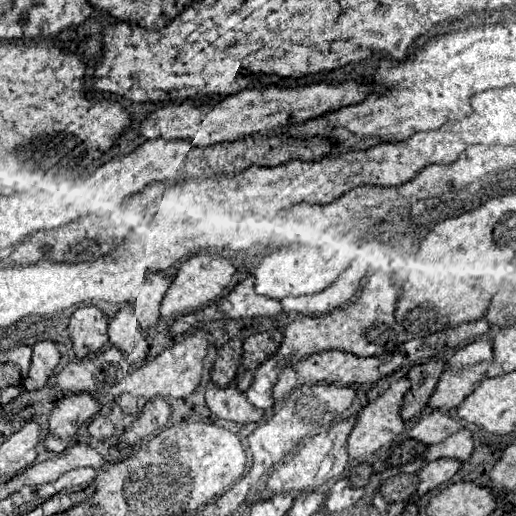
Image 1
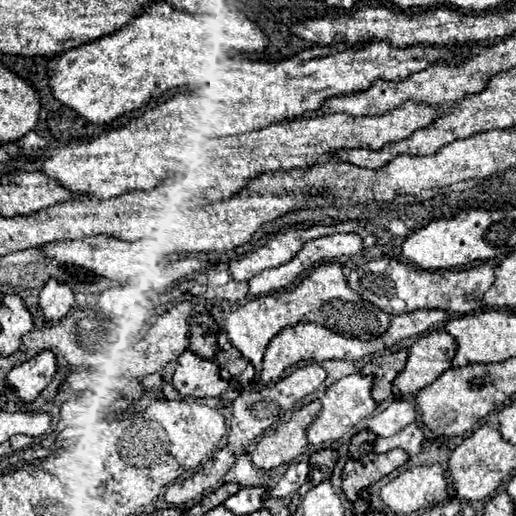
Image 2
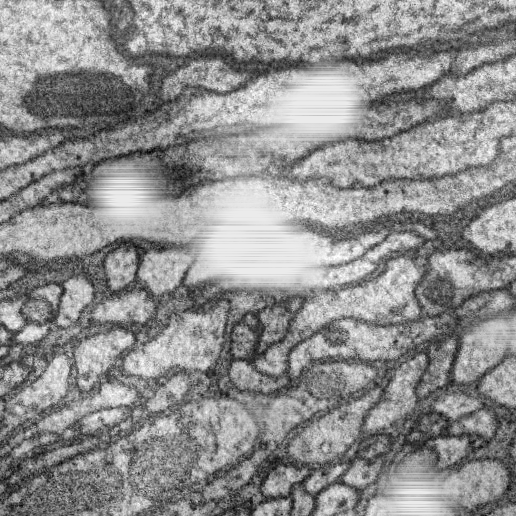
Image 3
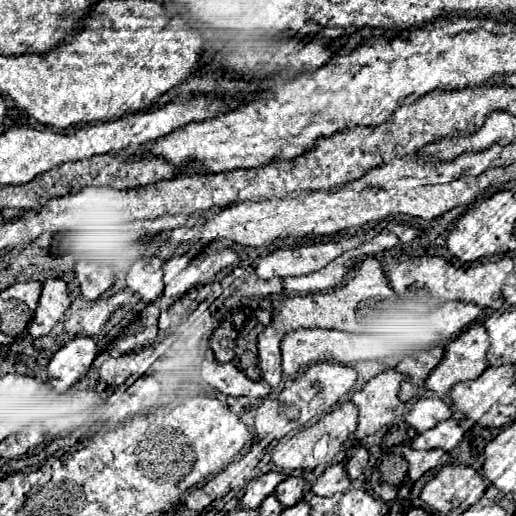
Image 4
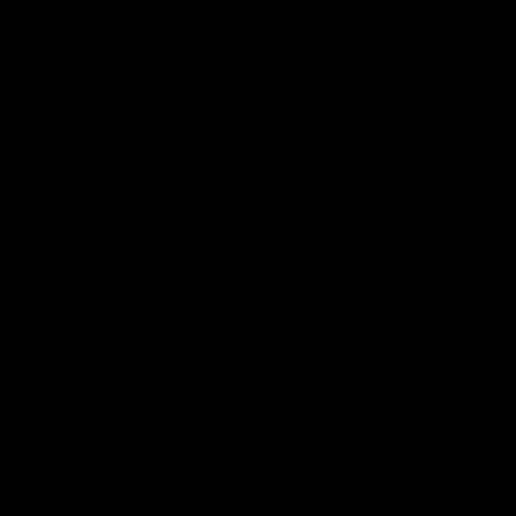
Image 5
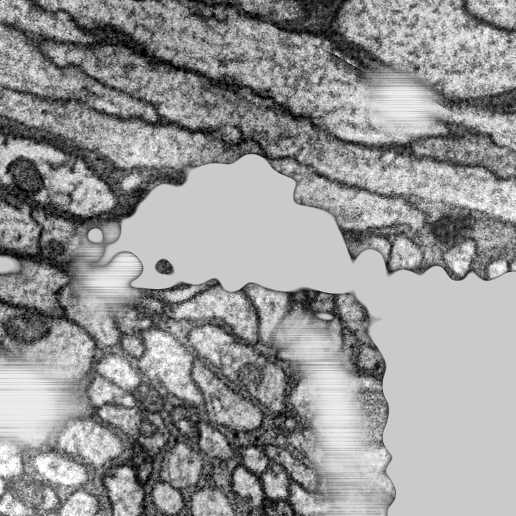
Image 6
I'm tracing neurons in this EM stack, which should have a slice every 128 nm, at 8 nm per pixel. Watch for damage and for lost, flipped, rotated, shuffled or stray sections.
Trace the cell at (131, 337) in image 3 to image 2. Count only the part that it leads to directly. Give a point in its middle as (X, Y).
(29, 379)

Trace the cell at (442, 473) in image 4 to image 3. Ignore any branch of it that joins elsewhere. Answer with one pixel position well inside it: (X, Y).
(483, 481)

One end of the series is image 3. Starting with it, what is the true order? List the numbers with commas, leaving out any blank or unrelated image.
3, 1, 4, 6, 2

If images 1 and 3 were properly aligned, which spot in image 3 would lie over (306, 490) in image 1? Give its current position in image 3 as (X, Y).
(310, 467)

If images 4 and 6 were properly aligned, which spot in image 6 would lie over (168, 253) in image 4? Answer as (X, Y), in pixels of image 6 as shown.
(376, 223)

